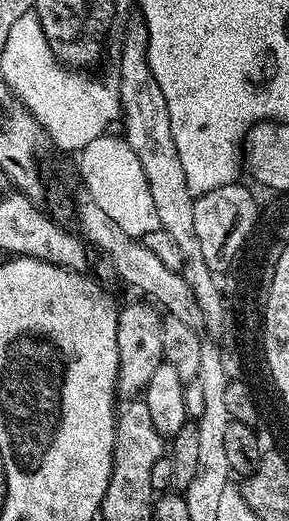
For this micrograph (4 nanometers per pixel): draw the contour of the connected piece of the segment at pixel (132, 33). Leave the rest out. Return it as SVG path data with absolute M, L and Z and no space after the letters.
M136 20L126 27L125 38L121 41L121 81L116 82L117 92L121 94L123 121L125 117L123 138L142 163L160 228L165 229L167 235L171 235L175 243L179 243L179 251L183 251L183 274L194 291L205 320L210 326L213 324L217 327L222 324L225 298L222 296L221 286L218 285L218 278L207 267L207 263L203 263L203 251L199 251L199 238L195 235L195 193L187 183L187 175L183 173L183 163L179 159L178 134L167 111L167 99L163 97L163 91L159 89L159 83L149 66L149 28L144 20Z

